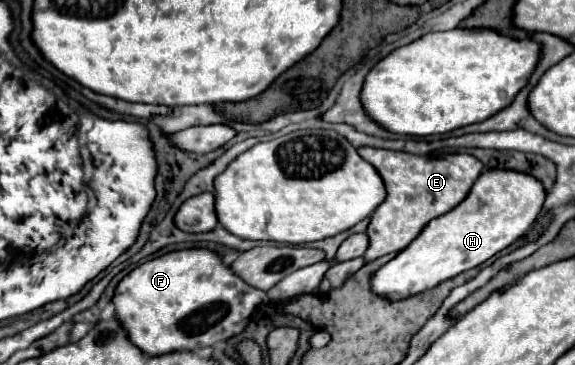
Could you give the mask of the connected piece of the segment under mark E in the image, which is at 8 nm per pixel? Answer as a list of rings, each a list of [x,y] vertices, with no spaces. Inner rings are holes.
[[[361,146],[359,154],[377,168],[387,188],[387,198],[373,212],[367,228],[367,262],[407,248],[407,244],[419,236],[419,232],[429,220],[443,216],[445,212],[453,210],[459,202],[465,200],[473,182],[479,178],[483,170],[481,160],[477,160],[471,154],[447,154],[445,158],[431,158],[371,146]]]

